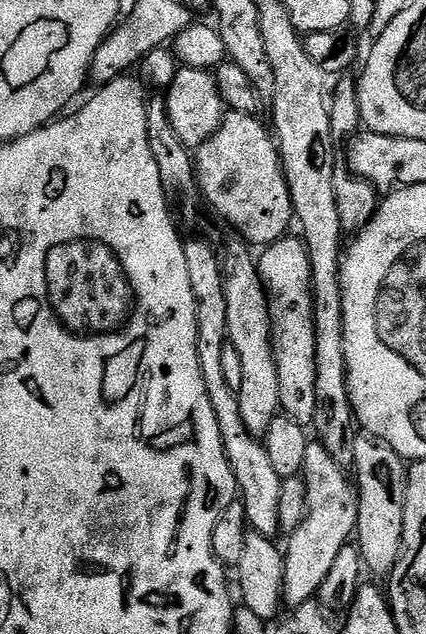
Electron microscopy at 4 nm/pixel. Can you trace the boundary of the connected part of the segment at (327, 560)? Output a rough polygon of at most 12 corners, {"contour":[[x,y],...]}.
{"contour":[[319,442],[300,475],[307,514],[284,545],[290,609],[318,595],[354,539],[354,477]]}

